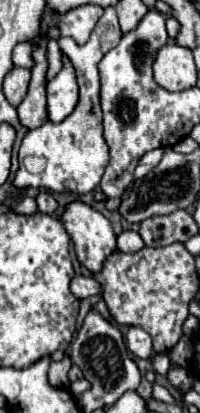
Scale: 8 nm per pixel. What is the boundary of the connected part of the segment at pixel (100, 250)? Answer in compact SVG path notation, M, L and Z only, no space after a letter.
M71 203L63 213L63 225L75 243L81 265L99 273L107 255L117 249L117 235L105 215L85 203Z

